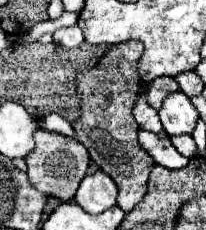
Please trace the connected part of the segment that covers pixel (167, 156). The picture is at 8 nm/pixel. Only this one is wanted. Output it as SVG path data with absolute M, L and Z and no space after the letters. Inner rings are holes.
M140 131L138 139L140 139L142 147L150 153L154 163L158 163L158 165L164 165L170 169L180 169L180 167L186 167L190 163L188 157L182 157L174 149L174 145L170 143L168 137L160 137L160 135L154 135L150 131Z

